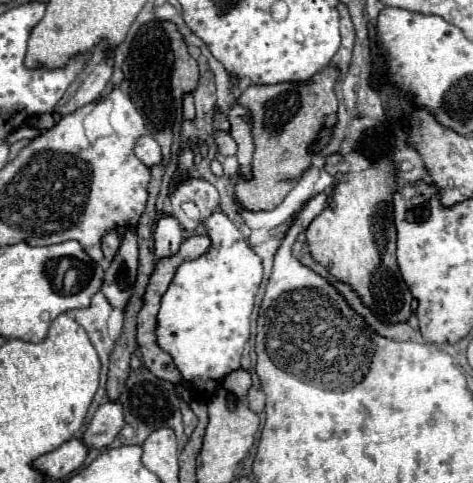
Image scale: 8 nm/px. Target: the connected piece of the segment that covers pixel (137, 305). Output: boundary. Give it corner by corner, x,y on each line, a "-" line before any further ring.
153,19
145,23
133,37
131,47
129,47
129,57
123,63
123,73
125,73
125,87
127,93
131,95
133,103
141,111
147,131
155,137
155,141
161,145
163,151
163,163
151,167
151,183
149,183
149,201
145,207
145,213
137,225
137,243
139,243
139,275
137,283
133,287
133,297
125,309
125,329
121,339
117,341
117,347
111,355
109,363
109,379
107,379
107,393
109,399
115,401
119,393
123,391
123,385
129,377
129,361
133,351
137,349
135,341
135,325
137,325
137,313
143,305
143,293
147,289
147,281
155,269
155,255
153,255
153,233
159,217
165,213
165,201
169,195
169,185
177,173
177,151
181,147
181,121
183,121
183,111
181,111
181,95
187,91
193,91
199,81
199,69
197,61
189,55
187,43
183,35
179,33
177,25
171,21
161,21

